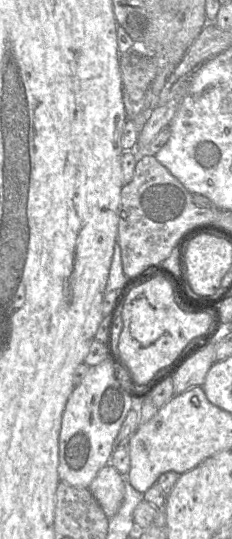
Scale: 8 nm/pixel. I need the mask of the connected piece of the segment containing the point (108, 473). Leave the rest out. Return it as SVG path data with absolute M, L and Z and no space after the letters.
M108 463L98 471L88 487L108 518L113 517L122 505L124 477Z

